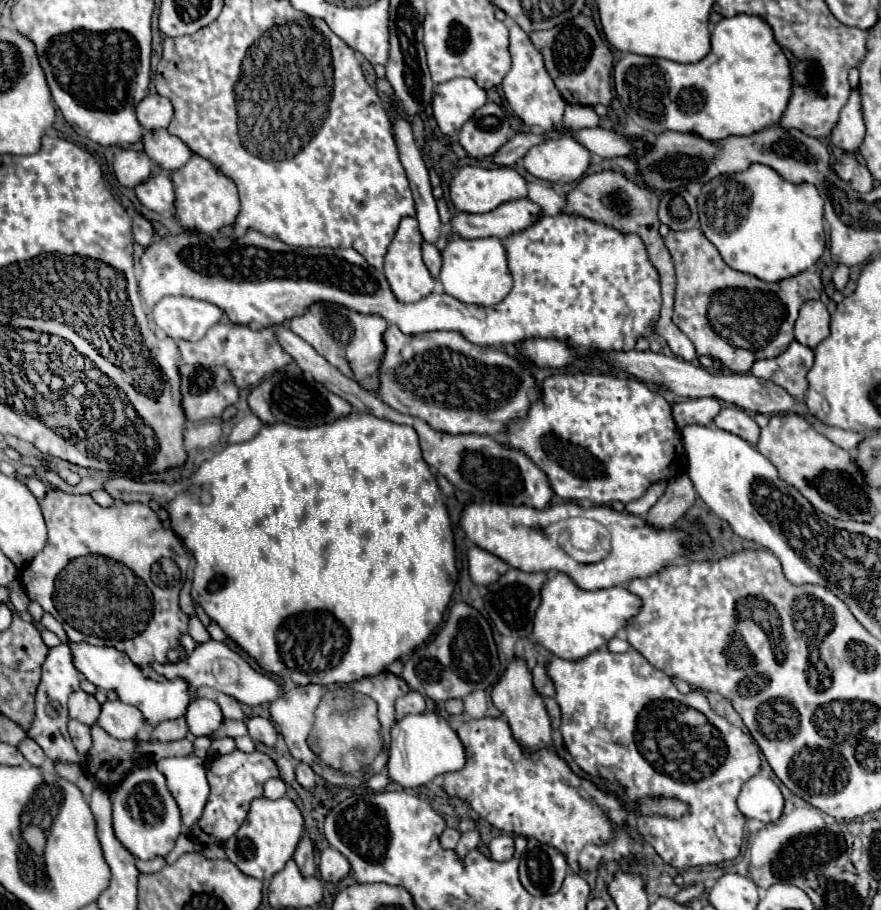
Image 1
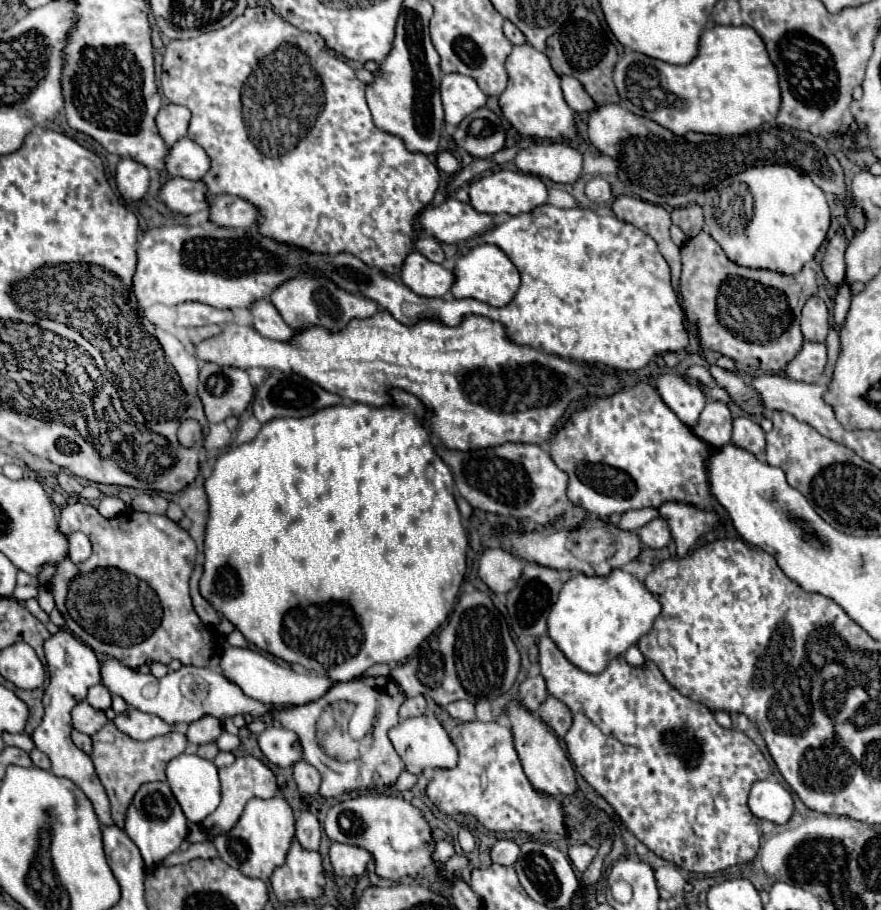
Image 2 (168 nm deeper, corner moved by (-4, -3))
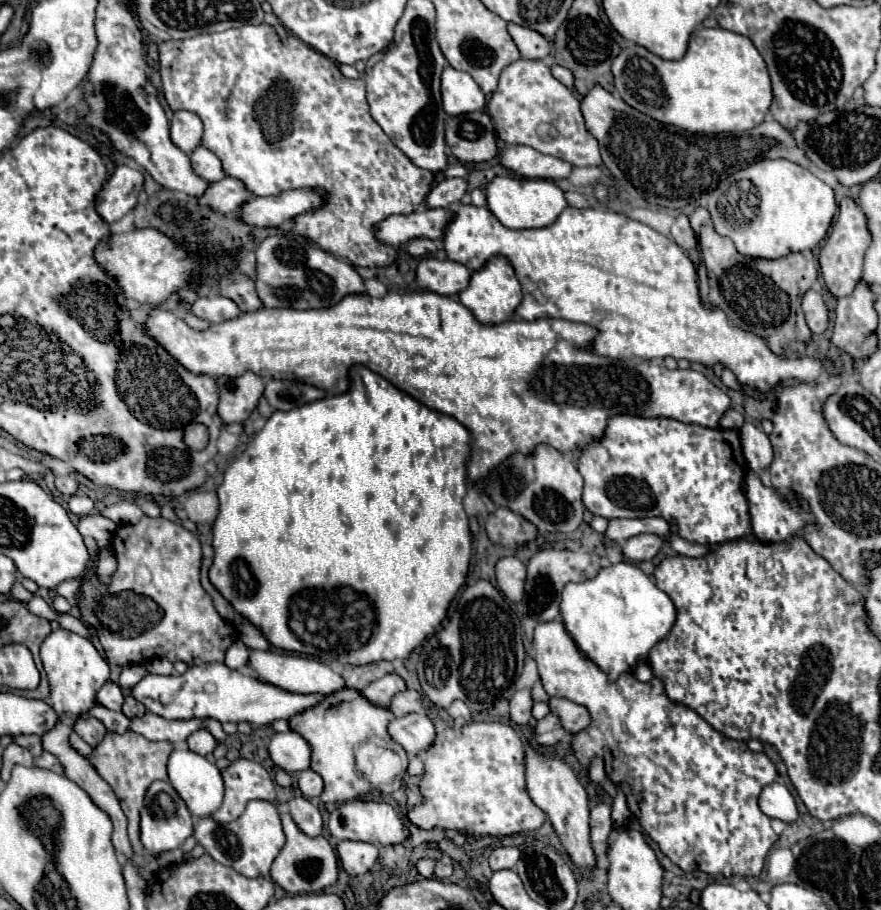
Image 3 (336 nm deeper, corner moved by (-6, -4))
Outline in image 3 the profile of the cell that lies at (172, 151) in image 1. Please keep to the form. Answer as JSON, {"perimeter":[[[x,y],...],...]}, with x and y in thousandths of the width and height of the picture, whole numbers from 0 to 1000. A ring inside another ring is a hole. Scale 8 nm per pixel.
{"perimeter":[[[226,159],[226,162],[215,170],[215,175],[217,175],[219,188],[221,188],[228,197],[233,197],[233,199],[249,199],[251,195],[255,195],[253,186],[251,186],[249,173],[246,173],[242,166],[233,164],[230,159]]]}

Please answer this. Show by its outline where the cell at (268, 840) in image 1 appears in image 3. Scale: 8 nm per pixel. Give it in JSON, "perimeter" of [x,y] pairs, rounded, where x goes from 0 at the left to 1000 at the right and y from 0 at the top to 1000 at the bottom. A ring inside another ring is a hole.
{"perimeter":[[[296,878],[283,880],[274,898],[262,904],[244,904],[240,898],[230,898],[221,909],[221,922],[233,931],[233,935],[244,946],[264,953],[278,964],[301,964],[301,966],[305,964],[308,948],[323,929],[323,915],[312,882]]]}

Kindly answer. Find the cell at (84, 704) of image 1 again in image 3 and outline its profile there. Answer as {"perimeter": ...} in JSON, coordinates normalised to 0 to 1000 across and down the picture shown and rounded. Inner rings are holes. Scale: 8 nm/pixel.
{"perimeter":[[[92,786],[85,795],[85,805],[92,808],[103,821],[110,821],[115,816],[115,812],[119,810],[121,801],[112,790],[108,790],[103,786]]]}

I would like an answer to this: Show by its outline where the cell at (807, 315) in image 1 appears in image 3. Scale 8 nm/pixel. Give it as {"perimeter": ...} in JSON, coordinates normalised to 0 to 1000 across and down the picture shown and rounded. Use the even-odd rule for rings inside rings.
{"perimeter":[[[918,318],[918,322],[911,324],[911,344],[914,344],[914,353],[923,366],[927,366],[927,368],[936,366],[939,355],[941,355],[941,344],[934,333],[934,326],[927,320]]]}

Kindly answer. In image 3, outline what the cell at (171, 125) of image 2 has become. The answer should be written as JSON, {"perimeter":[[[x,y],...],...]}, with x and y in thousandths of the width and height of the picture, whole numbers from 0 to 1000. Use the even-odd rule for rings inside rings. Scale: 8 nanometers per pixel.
{"perimeter":[[[199,122],[194,131],[194,155],[210,168],[217,168],[224,159],[228,159],[230,135],[217,122]]]}

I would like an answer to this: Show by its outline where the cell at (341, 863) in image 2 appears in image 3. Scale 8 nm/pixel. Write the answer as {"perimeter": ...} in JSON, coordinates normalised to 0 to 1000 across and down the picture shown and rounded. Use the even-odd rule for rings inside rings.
{"perimeter":[[[385,924],[383,926],[383,940],[385,940],[385,946],[387,946],[389,955],[396,962],[412,962],[426,951],[426,946],[430,942],[430,935],[421,926]]]}

